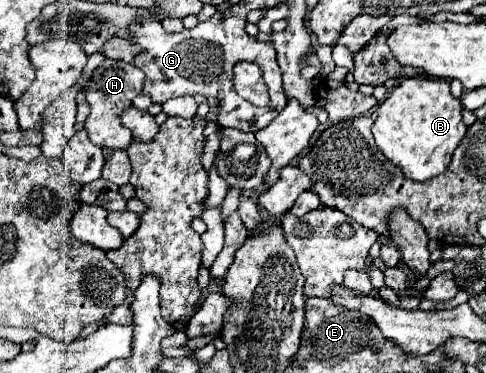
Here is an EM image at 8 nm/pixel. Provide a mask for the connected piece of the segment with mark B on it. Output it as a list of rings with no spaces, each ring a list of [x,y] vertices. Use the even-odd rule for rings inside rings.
[[[404,79],[374,111],[372,135],[378,149],[412,181],[428,181],[446,171],[454,149],[466,135],[462,103],[452,97],[444,79]]]

